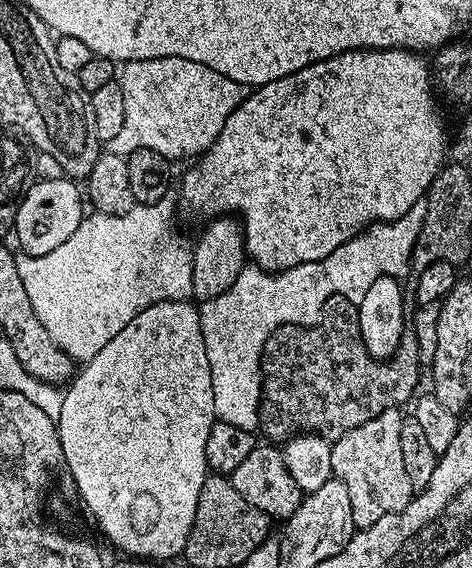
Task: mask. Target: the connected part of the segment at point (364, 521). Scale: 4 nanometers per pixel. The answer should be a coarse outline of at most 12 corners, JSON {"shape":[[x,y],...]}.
{"shape":[[399,409],[332,442],[358,528],[414,497]]}

